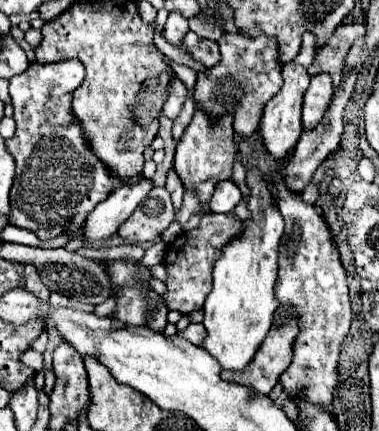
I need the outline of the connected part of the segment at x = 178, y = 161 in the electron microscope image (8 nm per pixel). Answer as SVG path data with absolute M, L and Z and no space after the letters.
M196 110L190 126L186 128L182 140L176 146L174 156L174 172L180 176L184 190L192 190L198 194L200 204L208 206L212 198L212 190L220 180L228 180L232 176L236 144L232 130L232 116L222 116L220 122L208 118L202 110Z

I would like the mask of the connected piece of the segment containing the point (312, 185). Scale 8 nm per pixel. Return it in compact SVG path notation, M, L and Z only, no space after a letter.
M310 180L310 182L304 186L304 190L300 192L300 196L304 198L304 202L314 204L314 202L316 202L316 198L318 198L318 184L316 184L314 180Z

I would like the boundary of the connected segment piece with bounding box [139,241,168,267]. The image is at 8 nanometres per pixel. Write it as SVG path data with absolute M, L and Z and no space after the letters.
M163 241L151 246L145 252L144 258L140 261L140 266L154 266L161 264L167 250L167 244Z

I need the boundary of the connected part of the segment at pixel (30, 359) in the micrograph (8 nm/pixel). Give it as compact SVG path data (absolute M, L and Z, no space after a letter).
M34 350L24 352L24 354L22 354L22 362L24 362L26 366L34 368L36 372L42 370L42 354L38 354L38 352L34 352Z

